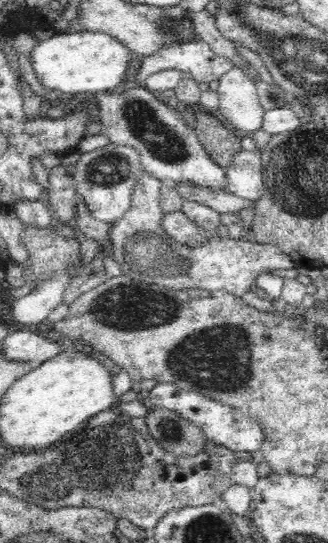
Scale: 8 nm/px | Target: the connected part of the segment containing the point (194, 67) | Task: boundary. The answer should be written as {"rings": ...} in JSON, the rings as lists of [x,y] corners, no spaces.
{"rings":[[[190,40],[163,47],[155,55],[140,58],[133,74],[133,85],[144,82],[151,74],[161,70],[180,71],[192,77],[197,83],[219,80],[233,64],[216,54],[203,40]]]}

